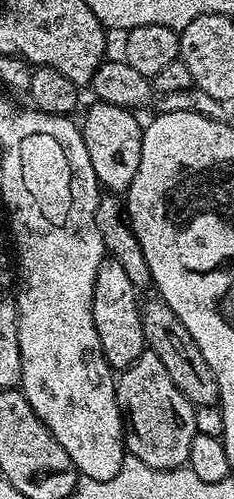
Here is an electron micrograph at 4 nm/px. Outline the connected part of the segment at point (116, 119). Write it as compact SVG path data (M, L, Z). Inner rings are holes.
M98 101L92 104L83 115L83 123L81 119L81 130L85 149L89 149L89 161L93 165L93 173L100 188L111 193L125 193L133 177L137 177L137 165L141 165L144 124L139 123L134 110Z

